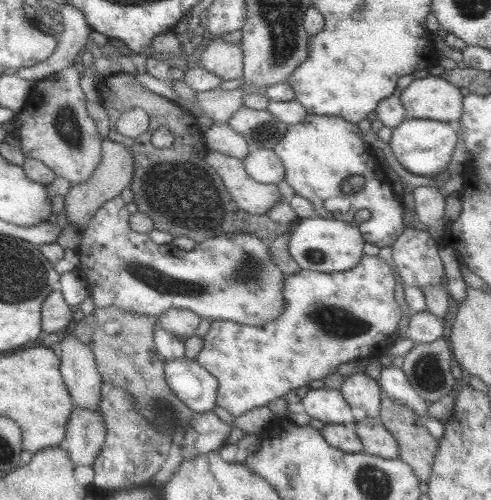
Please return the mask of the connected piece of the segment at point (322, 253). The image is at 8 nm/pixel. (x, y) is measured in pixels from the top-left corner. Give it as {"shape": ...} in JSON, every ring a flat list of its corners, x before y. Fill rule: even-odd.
{"shape":[[313,216,302,219,293,228,288,241,290,256,304,270,316,272,344,272,354,268,362,258,364,252,364,237,356,224,346,224,337,218,322,218]]}

